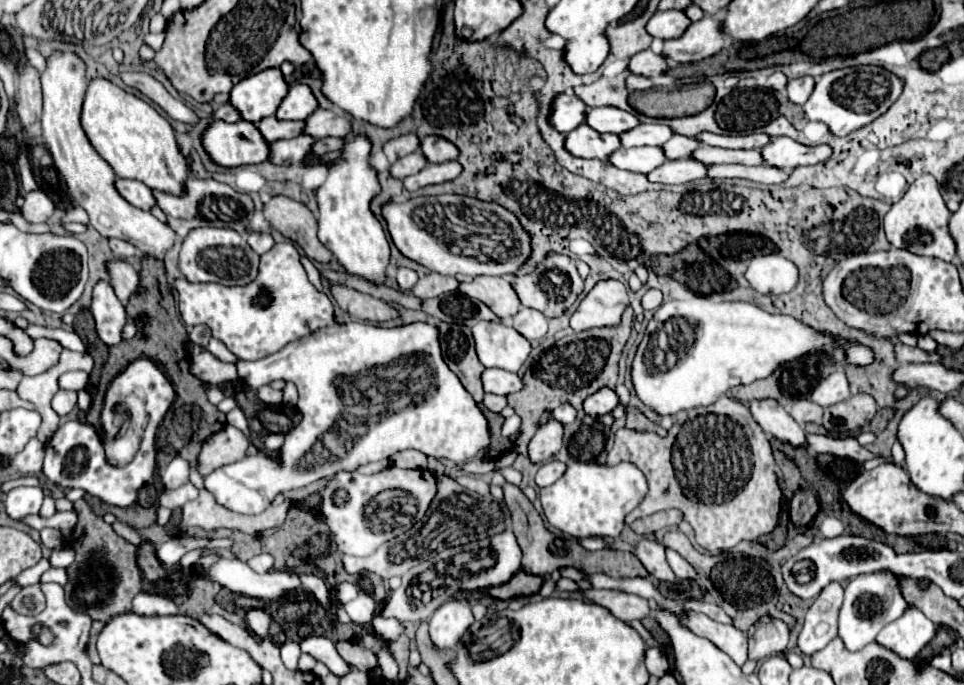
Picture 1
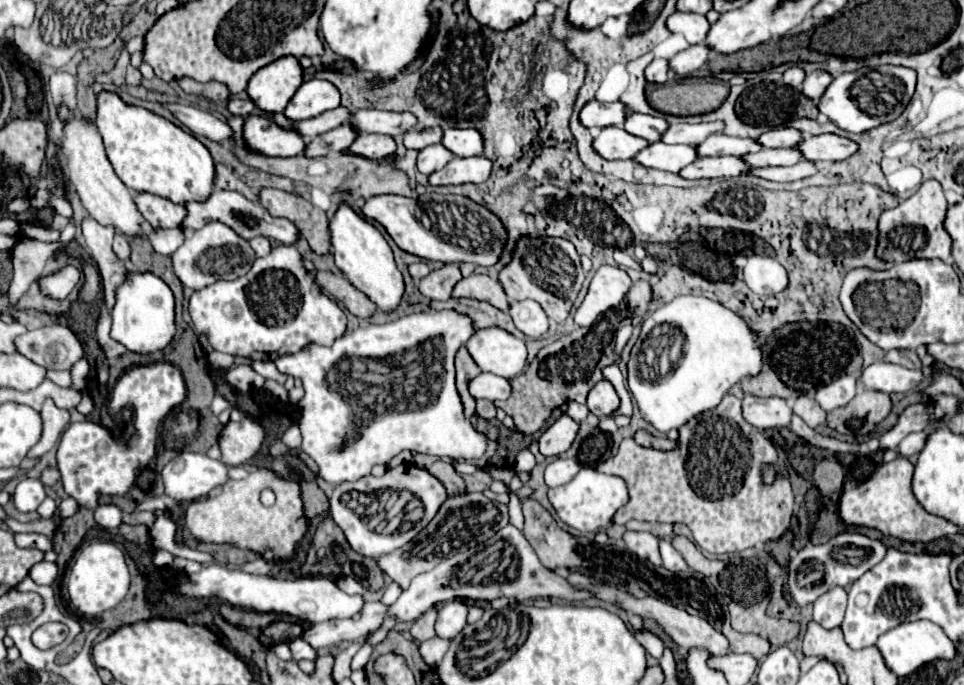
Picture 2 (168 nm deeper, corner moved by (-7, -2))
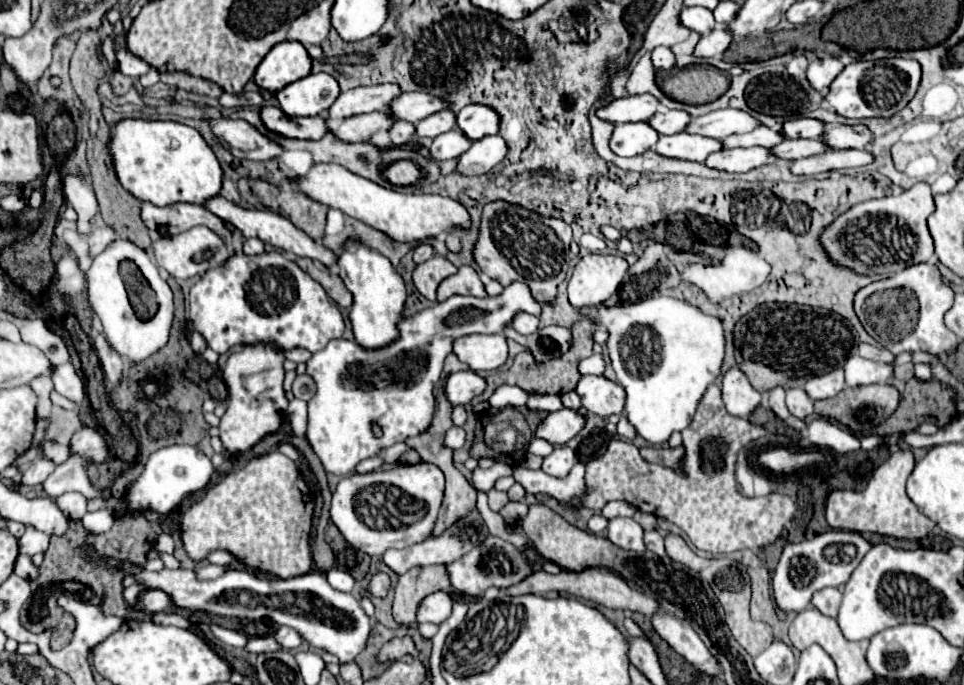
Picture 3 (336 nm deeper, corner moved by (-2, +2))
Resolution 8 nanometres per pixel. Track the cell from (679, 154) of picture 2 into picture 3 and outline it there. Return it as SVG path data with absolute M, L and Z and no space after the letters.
M691 133L661 135L655 145L655 151L663 153L663 157L675 157L685 161L705 161L711 153L721 149L723 149L723 143L719 139L691 135Z

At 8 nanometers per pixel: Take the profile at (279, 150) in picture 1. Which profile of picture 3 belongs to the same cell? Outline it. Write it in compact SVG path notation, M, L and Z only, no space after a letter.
M365 113L363 117L349 117L341 125L329 129L347 143L367 141L377 131L389 131L395 119L389 113Z

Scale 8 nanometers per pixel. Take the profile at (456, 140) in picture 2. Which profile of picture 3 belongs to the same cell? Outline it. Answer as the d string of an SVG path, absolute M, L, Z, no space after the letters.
M471 103L457 113L457 125L463 133L467 133L467 137L471 137L471 141L499 133L499 121L499 113L493 107L481 103Z

